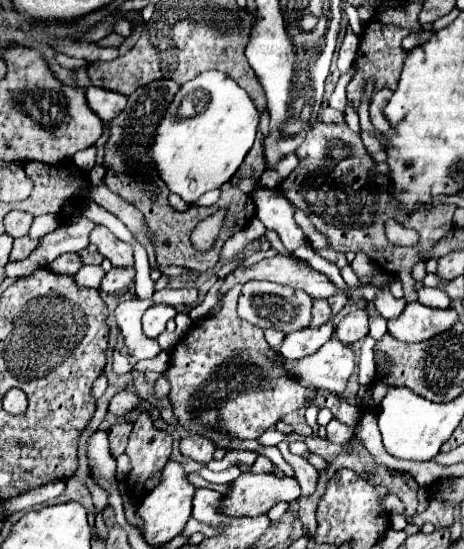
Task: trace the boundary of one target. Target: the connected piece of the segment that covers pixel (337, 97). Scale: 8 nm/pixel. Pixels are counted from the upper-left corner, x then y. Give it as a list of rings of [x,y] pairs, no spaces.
[[[351,67],[348,72],[341,75],[335,89],[329,99],[329,106],[344,113],[346,107],[346,86],[354,75],[354,68]]]

